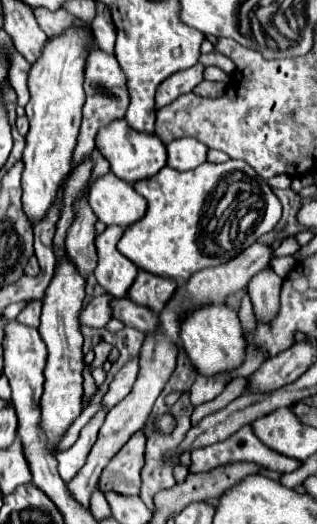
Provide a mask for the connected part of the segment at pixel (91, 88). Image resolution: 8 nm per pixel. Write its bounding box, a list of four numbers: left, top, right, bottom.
[73,50,129,166]

